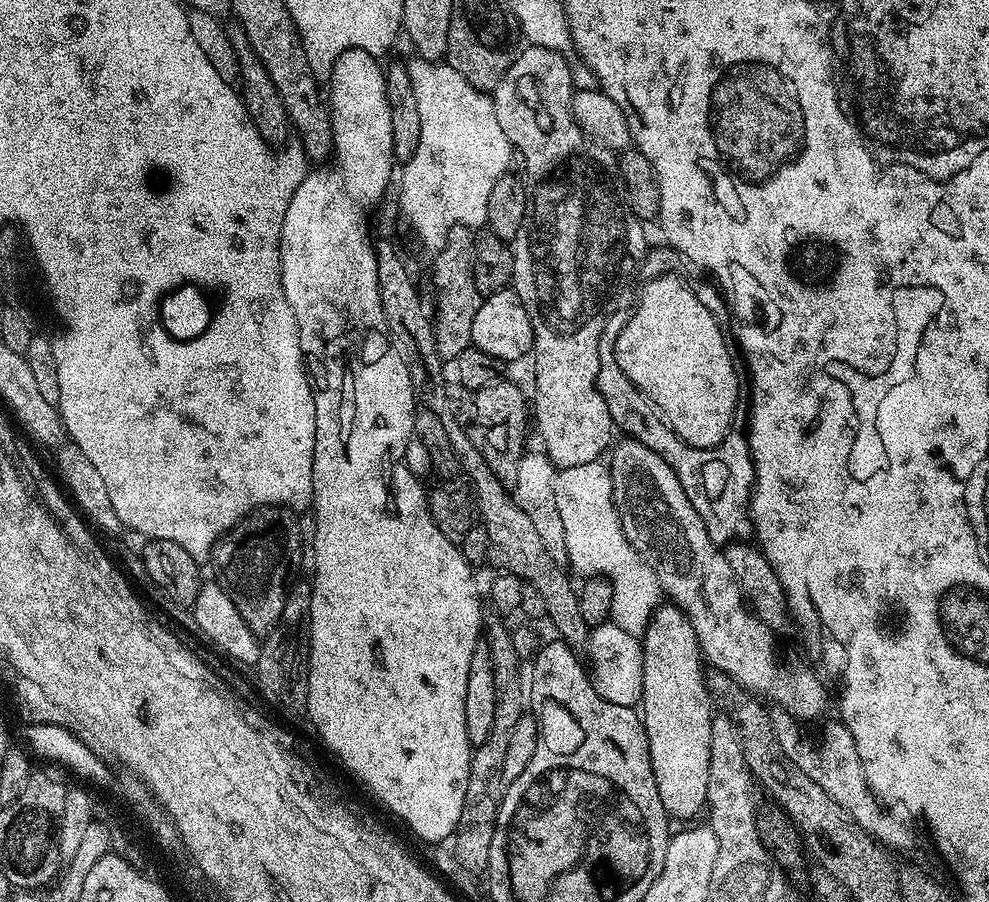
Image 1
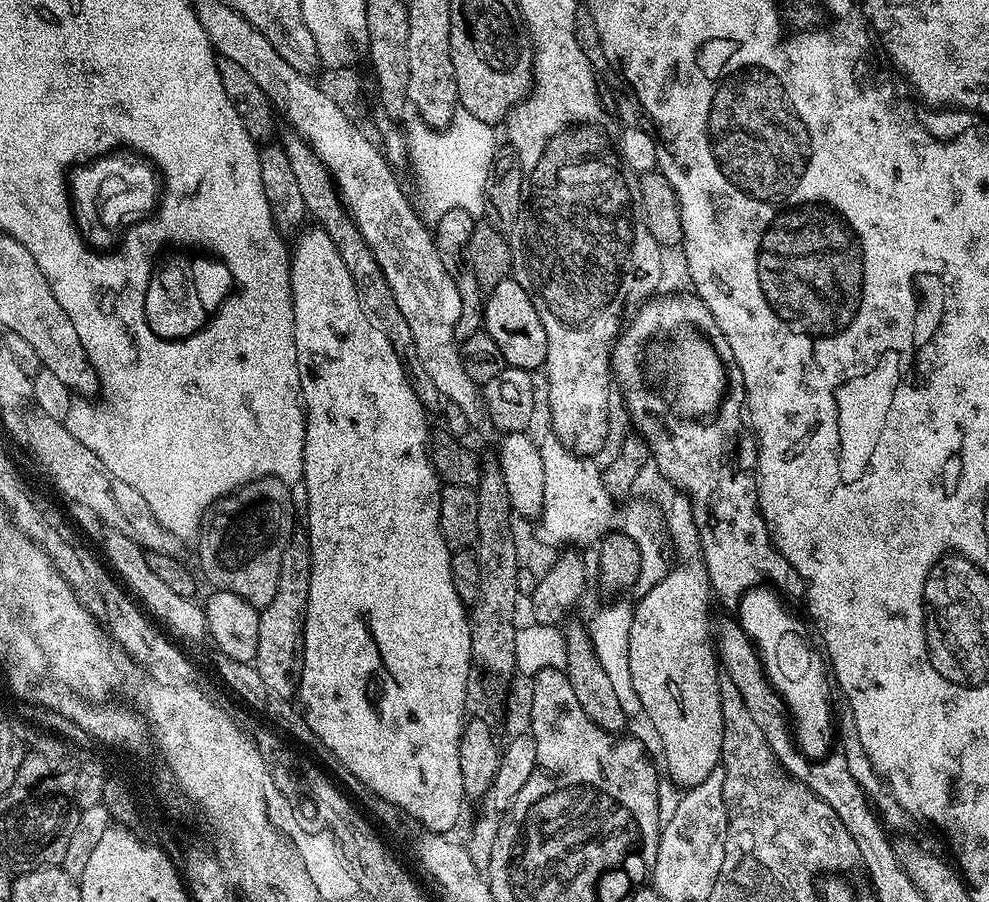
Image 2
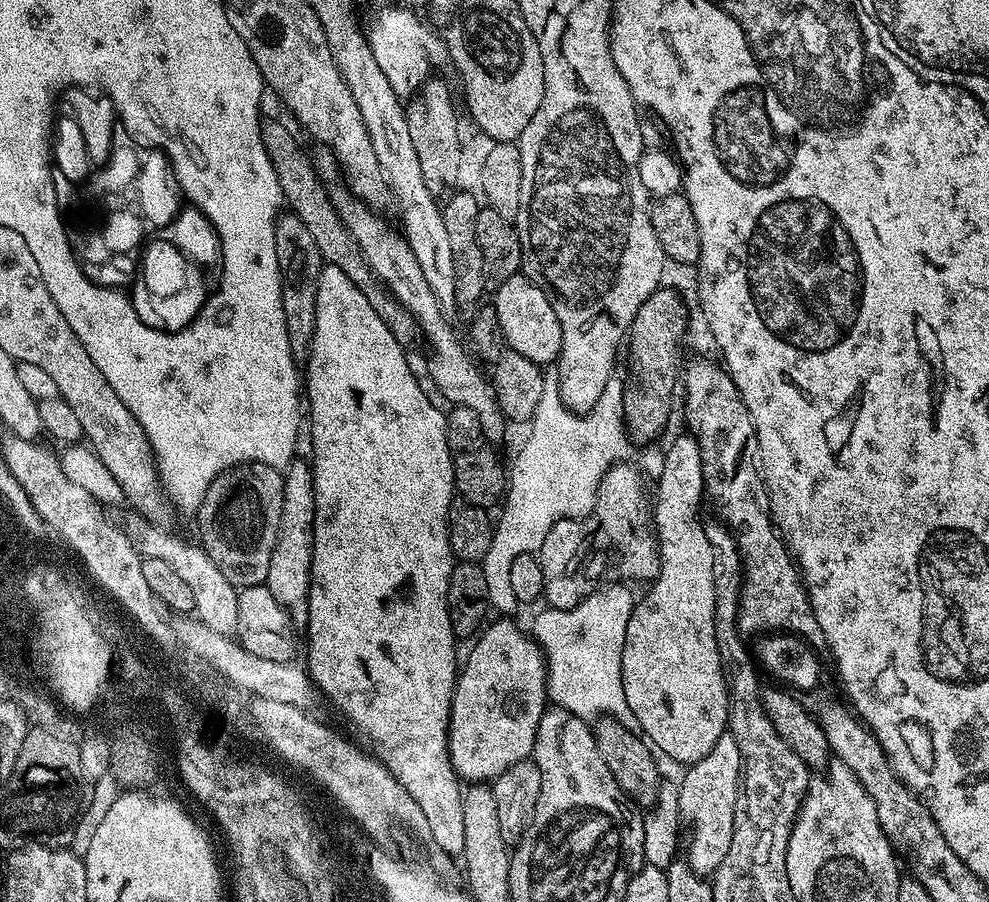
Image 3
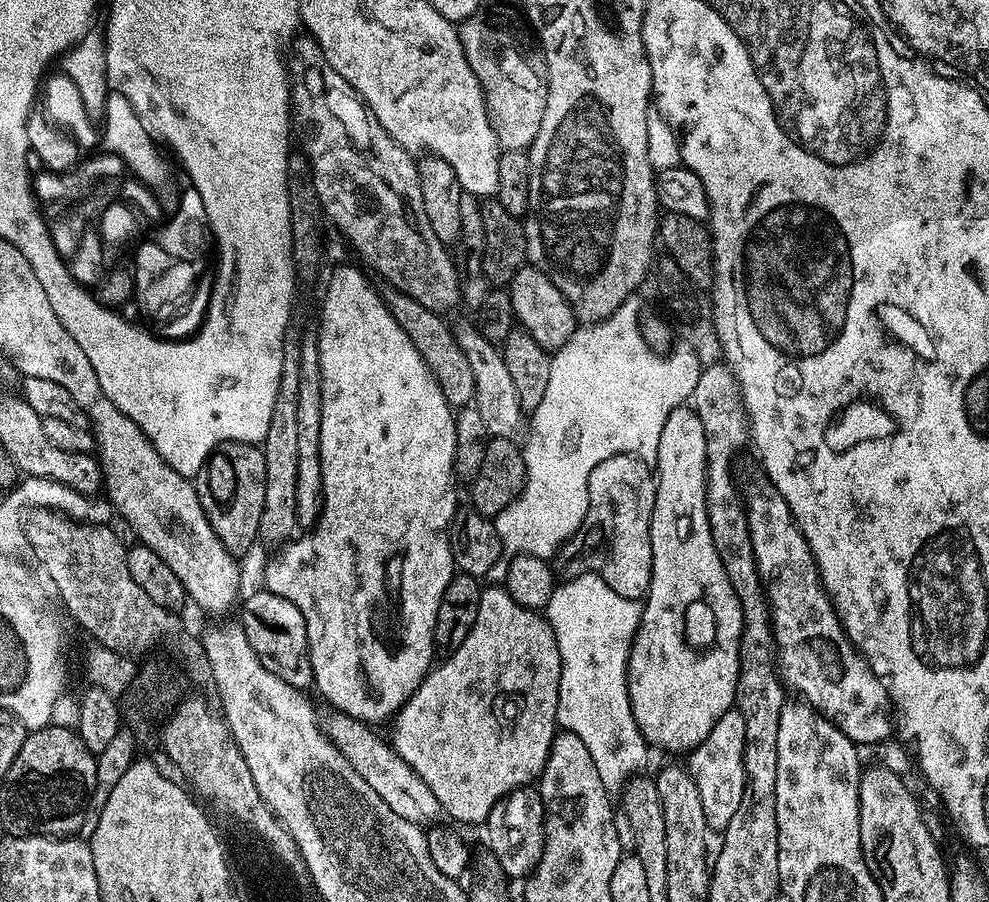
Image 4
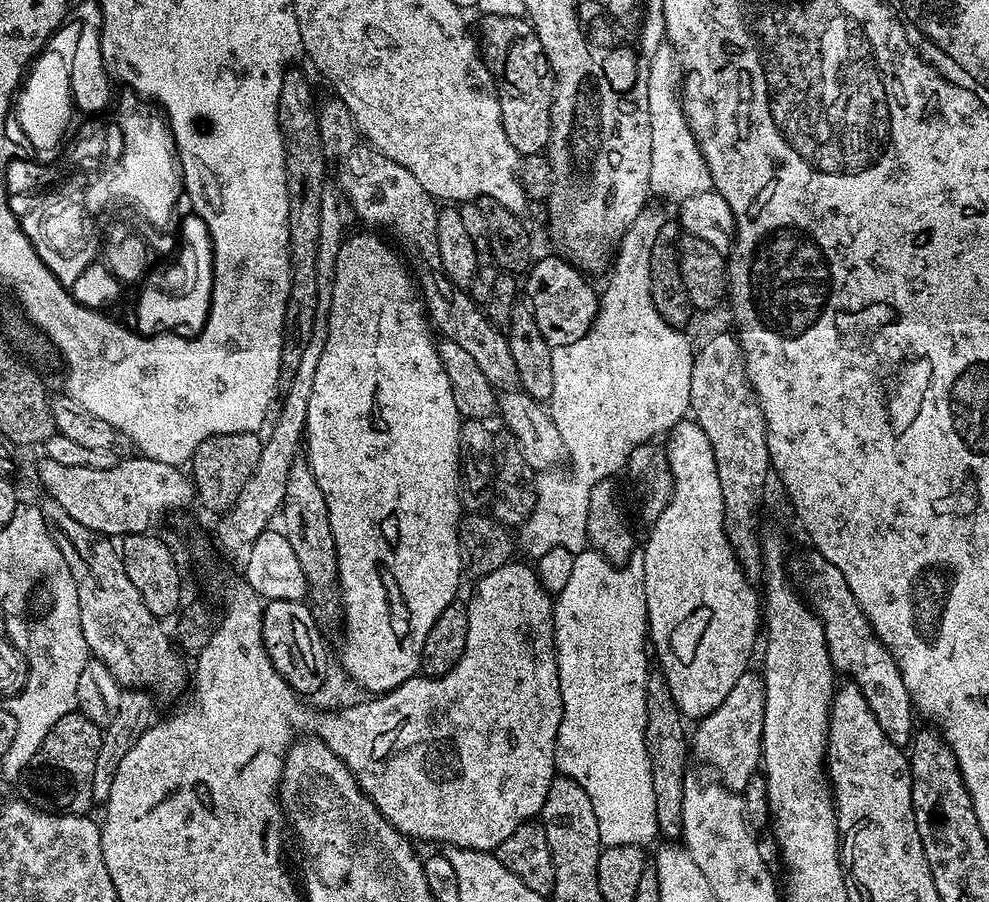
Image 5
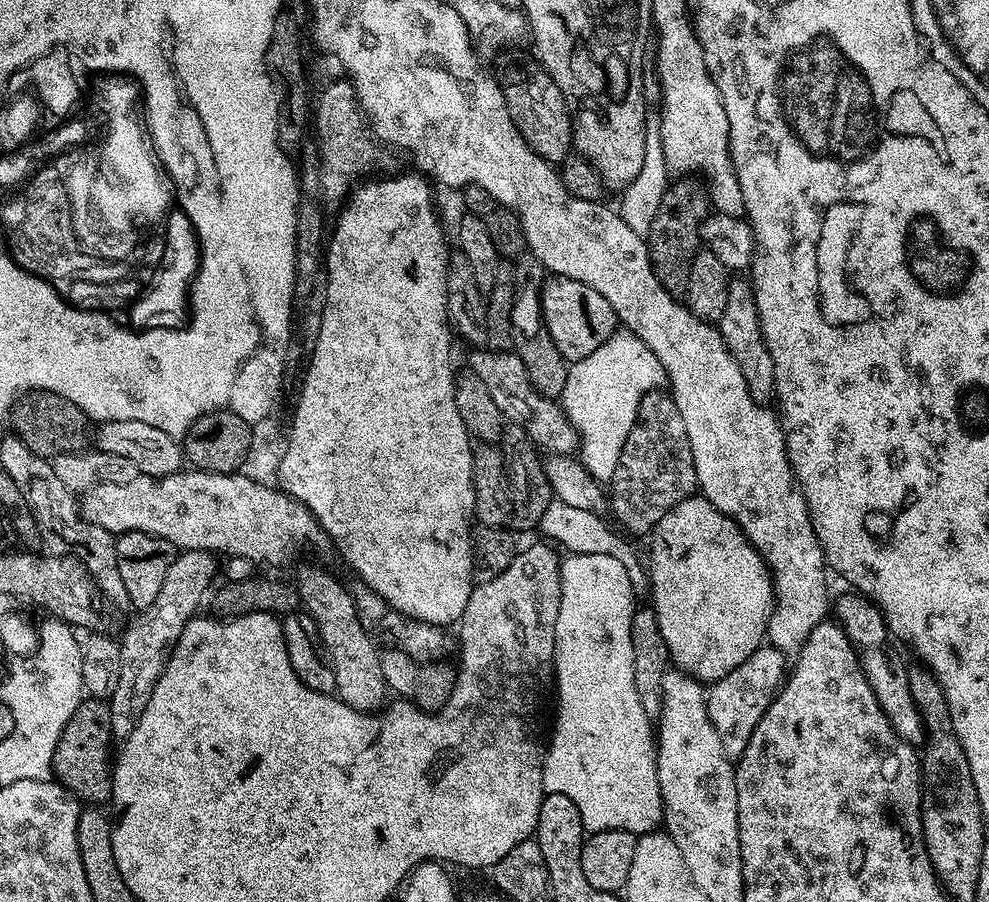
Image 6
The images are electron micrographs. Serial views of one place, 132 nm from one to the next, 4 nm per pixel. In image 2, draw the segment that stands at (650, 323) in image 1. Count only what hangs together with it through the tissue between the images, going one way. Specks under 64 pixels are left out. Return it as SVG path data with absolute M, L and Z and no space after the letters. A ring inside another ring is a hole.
M684 334L680 341L672 348L668 356L668 392L670 404L681 417L708 418L720 406L726 391L726 367L720 361L721 353L712 345L711 340L700 334Z

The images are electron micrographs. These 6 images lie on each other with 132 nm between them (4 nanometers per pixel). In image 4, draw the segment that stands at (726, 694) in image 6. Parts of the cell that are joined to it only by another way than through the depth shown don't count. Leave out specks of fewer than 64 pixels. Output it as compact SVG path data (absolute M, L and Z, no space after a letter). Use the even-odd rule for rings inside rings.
M732 707L718 722L714 722L714 730L706 734L706 738L686 756L686 767L692 773L694 782L702 798L702 814L706 814L706 822L713 833L723 833L730 826L730 818L738 811L738 802L742 802L744 793L744 751L746 750L746 718L742 718L739 708Z

